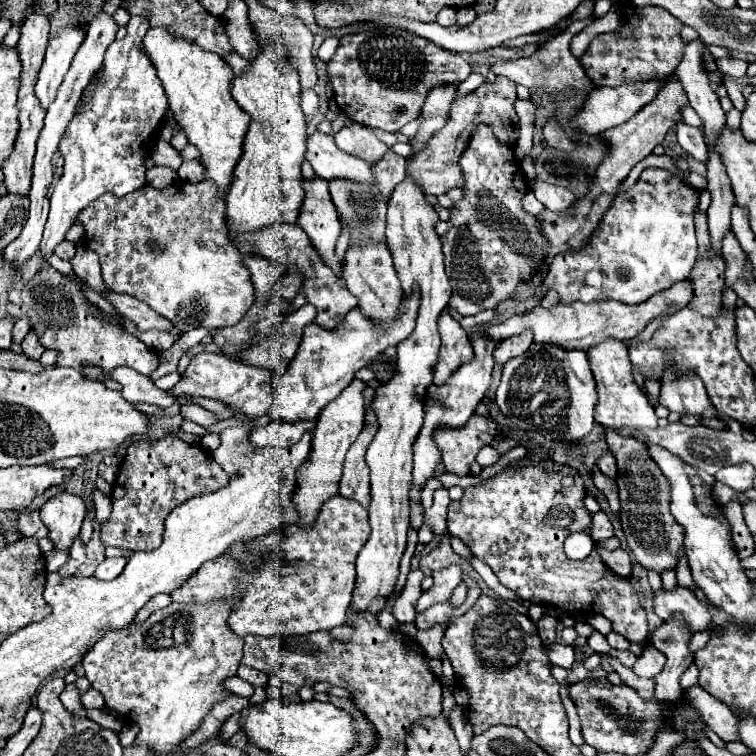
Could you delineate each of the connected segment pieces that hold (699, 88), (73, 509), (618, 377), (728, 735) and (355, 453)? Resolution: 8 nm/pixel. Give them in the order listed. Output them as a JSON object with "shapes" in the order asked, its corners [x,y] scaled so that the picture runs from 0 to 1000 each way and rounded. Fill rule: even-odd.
{"shapes":[[[[926,50],[910,56],[905,61],[905,74],[892,98],[905,114],[913,140],[929,156],[931,169],[937,169],[937,175],[947,175],[947,169],[958,167],[960,151],[952,140],[947,122],[939,116],[939,103],[931,90],[929,71],[931,71],[931,56]]],[[[90,648],[77,651],[53,672],[53,685],[66,701],[66,714],[71,714],[74,725],[93,725],[98,712],[106,704],[108,688],[114,680],[114,667],[108,656],[95,653]]],[[[804,450],[799,455],[788,455],[788,460],[778,463],[780,487],[791,513],[791,534],[788,534],[788,558],[804,566],[870,566],[870,553],[865,548],[865,537],[857,532],[847,511],[836,500],[836,481],[831,474],[831,460],[820,450]]],[[[915,907],[905,915],[910,926],[915,926],[915,934],[931,947],[931,955],[937,963],[942,963],[958,981],[979,981],[979,952],[971,944],[968,937],[963,937],[958,929],[942,923],[934,913],[926,907]]],[[[489,532],[484,537],[484,561],[458,601],[455,627],[450,632],[450,656],[468,659],[481,669],[487,669],[487,661],[489,661],[489,635],[487,635],[487,616],[481,608],[481,601],[487,587],[497,577],[497,571],[500,571],[500,556]]]]}

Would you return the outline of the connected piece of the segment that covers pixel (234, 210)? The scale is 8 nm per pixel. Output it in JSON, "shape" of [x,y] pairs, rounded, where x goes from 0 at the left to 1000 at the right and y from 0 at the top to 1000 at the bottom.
{"shape":[[[336,40],[341,71],[328,79],[328,90],[320,98],[310,98],[304,106],[307,130],[315,140],[331,151],[331,167],[323,180],[323,198],[310,222],[307,243],[299,257],[299,299],[302,317],[310,317],[320,307],[339,307],[362,294],[392,294],[399,267],[399,228],[397,220],[405,212],[405,156],[397,143],[397,108],[394,95],[386,90],[381,69],[368,56],[347,48]]]}

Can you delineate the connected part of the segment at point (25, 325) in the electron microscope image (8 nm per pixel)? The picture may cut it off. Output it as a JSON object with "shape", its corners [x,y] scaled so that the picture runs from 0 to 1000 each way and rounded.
{"shape":[[[29,418],[29,421],[21,423],[21,429],[19,429],[19,439],[16,439],[19,450],[21,450],[21,452],[29,452],[37,437],[40,437],[40,421],[37,421],[37,418]]]}

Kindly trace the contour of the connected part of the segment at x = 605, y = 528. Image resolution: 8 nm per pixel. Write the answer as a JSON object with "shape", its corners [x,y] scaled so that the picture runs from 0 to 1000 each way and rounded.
{"shape":[[[788,677],[788,680],[783,683],[780,712],[783,712],[786,717],[791,717],[791,714],[799,714],[799,712],[807,712],[807,709],[812,709],[812,704],[810,704],[810,690],[804,688],[804,683],[802,683],[799,677]]]}

